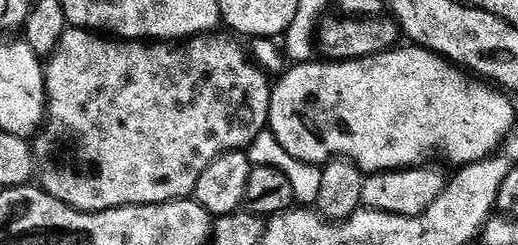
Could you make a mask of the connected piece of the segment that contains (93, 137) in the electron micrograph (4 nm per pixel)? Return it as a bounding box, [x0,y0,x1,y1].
[32,27,270,213]

